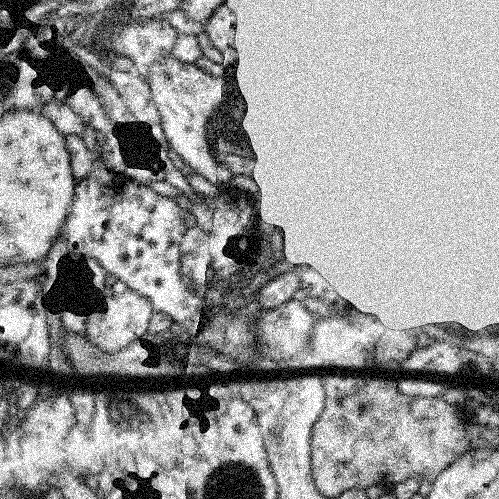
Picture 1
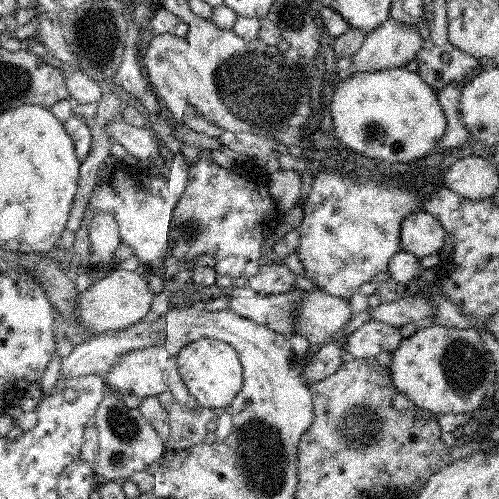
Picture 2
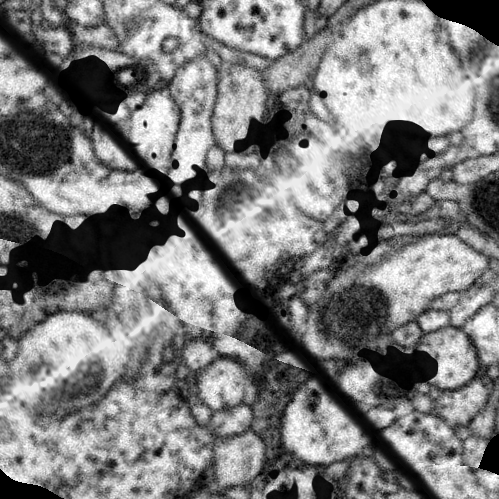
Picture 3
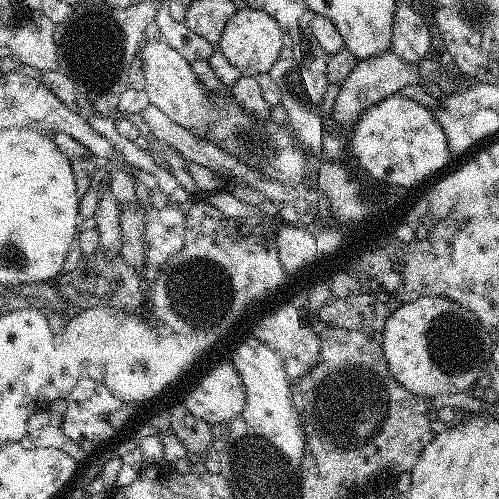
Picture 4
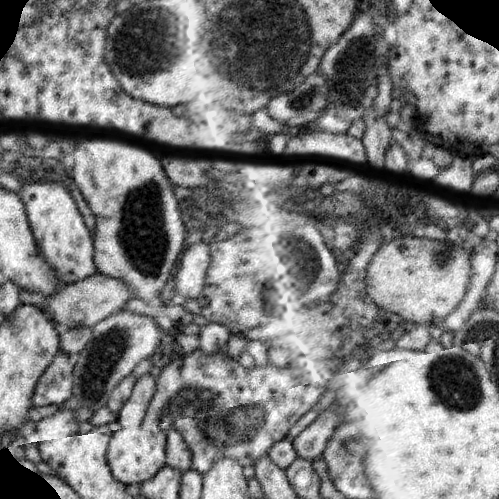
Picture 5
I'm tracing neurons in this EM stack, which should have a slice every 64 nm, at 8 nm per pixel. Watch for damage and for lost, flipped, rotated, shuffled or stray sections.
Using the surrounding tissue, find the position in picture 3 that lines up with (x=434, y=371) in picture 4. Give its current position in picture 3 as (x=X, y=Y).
(x=38, y=356)

